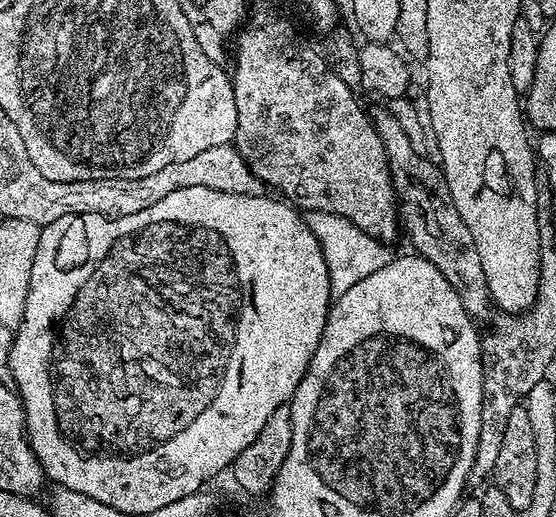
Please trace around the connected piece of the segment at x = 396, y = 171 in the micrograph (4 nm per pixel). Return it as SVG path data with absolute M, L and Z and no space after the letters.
M381 106L371 112L374 128L385 146L387 165L391 171L391 181L399 209L399 222L405 236L411 239L416 253L424 256L457 290L461 306L470 314L472 320L490 321L493 313L493 301L489 286L485 282L485 269L481 266L481 254L477 254L477 242L469 234L469 226L461 222L457 206L453 206L453 194L449 194L449 182L445 182L442 167L436 161L420 154L399 125L399 121L386 108Z

